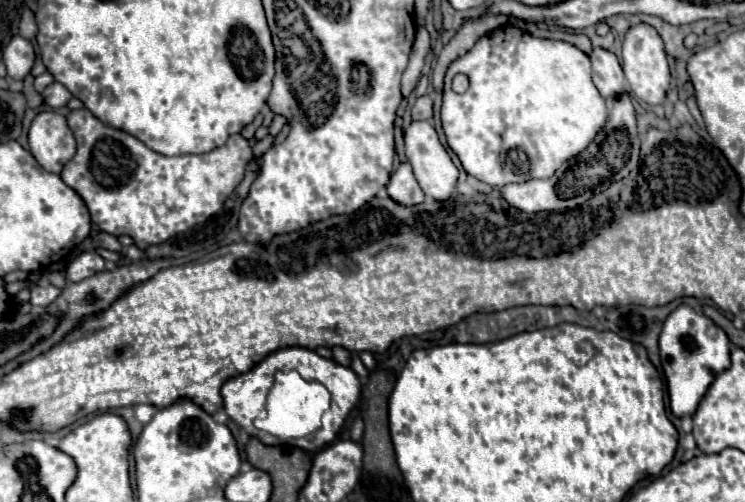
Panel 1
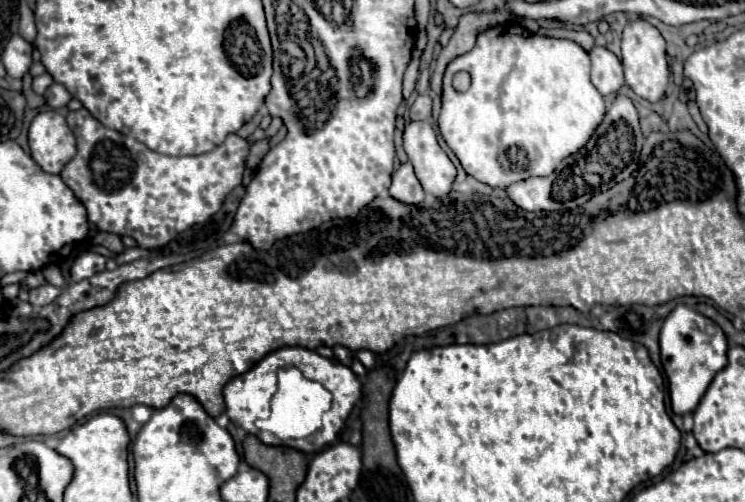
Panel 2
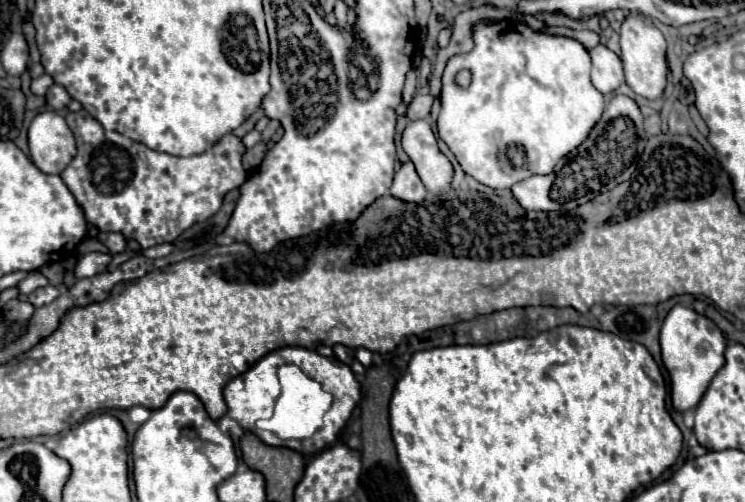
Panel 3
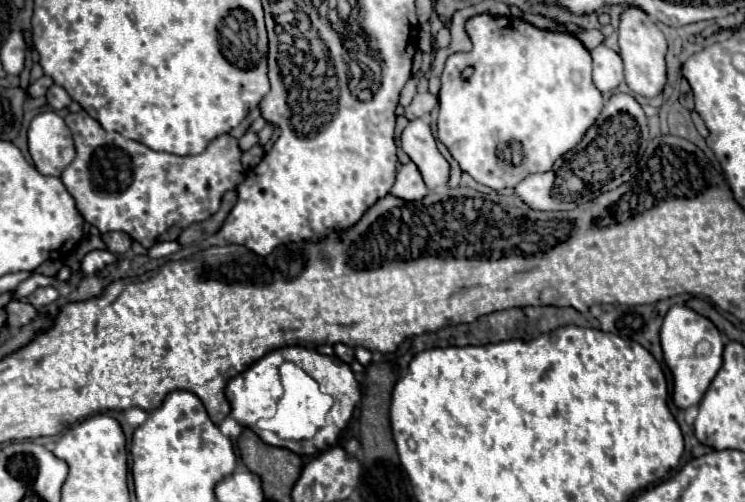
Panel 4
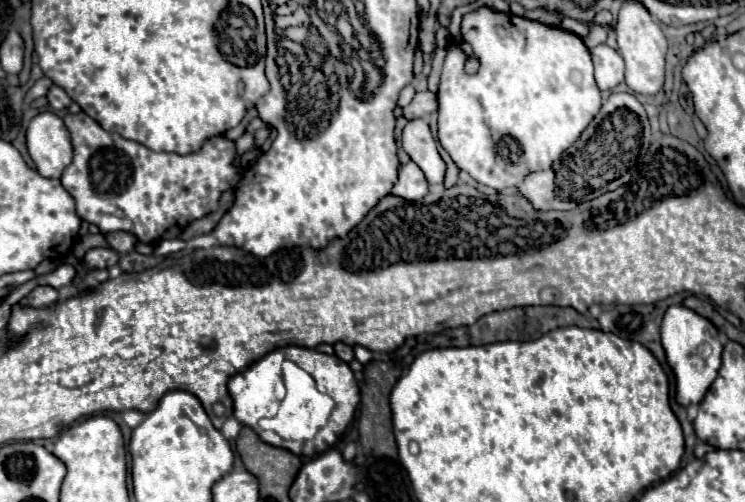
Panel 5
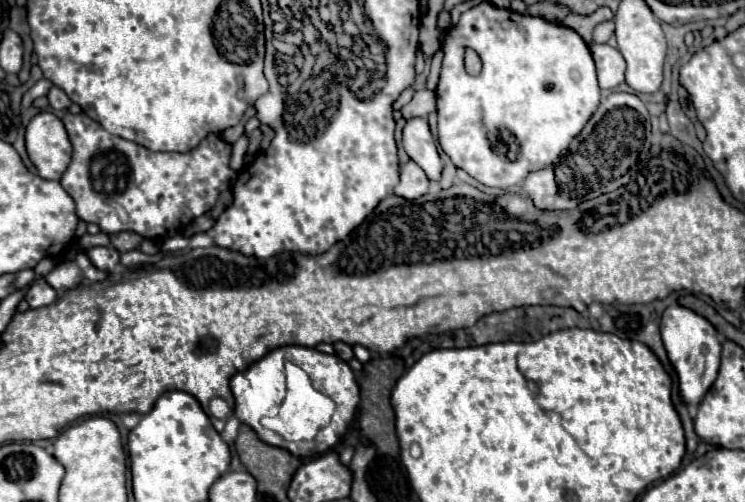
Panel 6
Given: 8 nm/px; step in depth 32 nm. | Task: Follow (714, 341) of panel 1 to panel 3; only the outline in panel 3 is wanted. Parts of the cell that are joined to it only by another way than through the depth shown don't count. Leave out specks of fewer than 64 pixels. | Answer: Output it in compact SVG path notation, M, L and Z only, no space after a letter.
M674 306L660 330L660 346L662 346L662 362L670 374L670 396L672 406L678 412L686 412L694 408L704 396L708 384L716 376L716 372L724 366L724 350L726 338L722 330L706 316L698 314L688 306Z

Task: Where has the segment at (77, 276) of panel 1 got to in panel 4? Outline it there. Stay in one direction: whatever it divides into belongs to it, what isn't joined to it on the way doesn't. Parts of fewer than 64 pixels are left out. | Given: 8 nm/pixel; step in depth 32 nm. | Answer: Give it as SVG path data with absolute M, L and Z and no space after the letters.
M94 250L94 252L88 252L82 262L80 262L80 272L84 276L94 276L102 270L106 270L108 266L112 266L116 262L116 256L108 250Z

